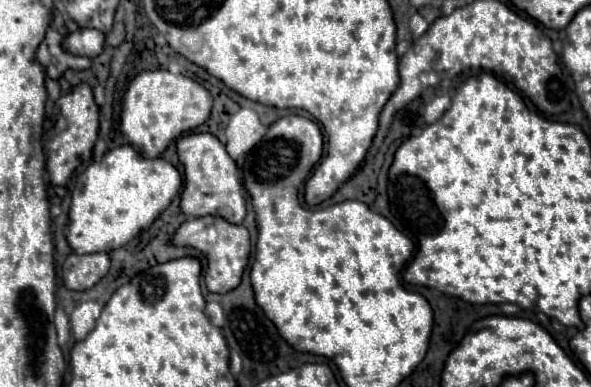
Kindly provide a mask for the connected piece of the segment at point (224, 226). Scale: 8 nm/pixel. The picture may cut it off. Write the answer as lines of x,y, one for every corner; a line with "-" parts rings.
221,216
189,218
177,230
173,244
177,244
177,246
189,244
189,246
207,254
209,264
207,264
205,284
207,284
209,292
225,294
241,284
241,276
243,276
243,270
245,270
245,266
249,262
249,254
251,254
251,236
249,236
249,230
245,226
231,224

